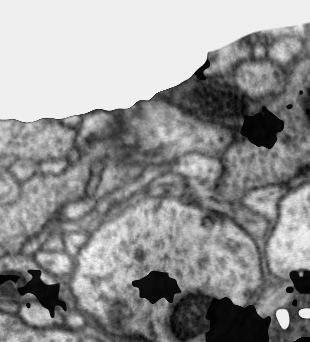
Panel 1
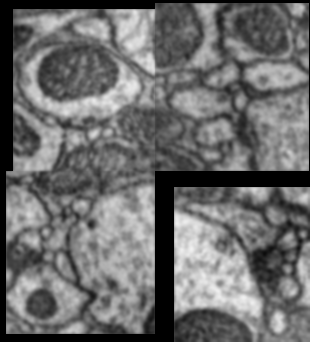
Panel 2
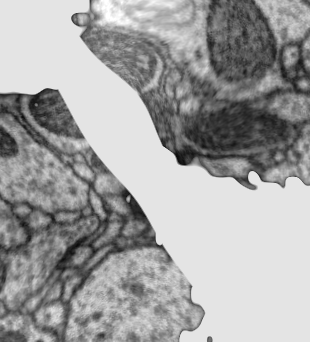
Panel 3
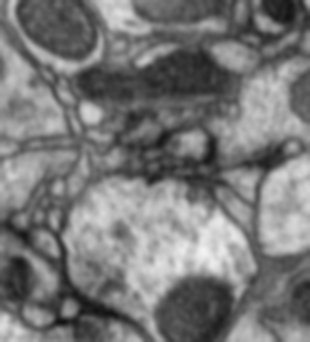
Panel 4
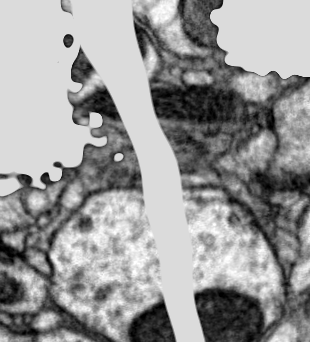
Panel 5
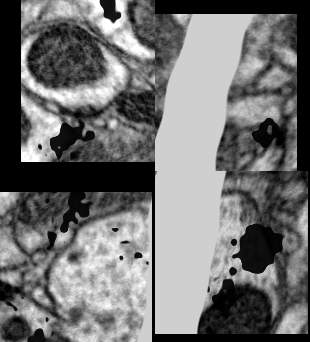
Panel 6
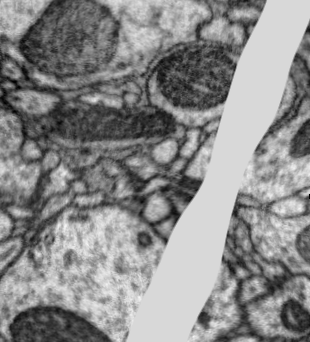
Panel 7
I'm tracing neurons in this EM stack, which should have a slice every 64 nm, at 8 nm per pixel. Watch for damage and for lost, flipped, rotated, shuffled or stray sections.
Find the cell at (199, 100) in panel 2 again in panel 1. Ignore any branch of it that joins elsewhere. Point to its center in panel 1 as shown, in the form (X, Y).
(260, 79)

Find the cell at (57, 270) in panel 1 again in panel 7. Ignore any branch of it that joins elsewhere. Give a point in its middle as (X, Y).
(257, 286)

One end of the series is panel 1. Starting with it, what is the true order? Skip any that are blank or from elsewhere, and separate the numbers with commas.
1, 3, 4, 7, 5, 6, 2

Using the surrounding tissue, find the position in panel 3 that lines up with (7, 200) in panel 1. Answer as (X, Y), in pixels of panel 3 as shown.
(23, 250)

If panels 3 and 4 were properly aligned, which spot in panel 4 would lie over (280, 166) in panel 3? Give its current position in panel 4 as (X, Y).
(226, 118)

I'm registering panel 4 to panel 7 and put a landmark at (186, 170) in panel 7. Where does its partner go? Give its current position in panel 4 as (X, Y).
(69, 129)

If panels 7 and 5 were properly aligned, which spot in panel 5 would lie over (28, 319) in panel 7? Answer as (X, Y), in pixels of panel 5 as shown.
(243, 307)

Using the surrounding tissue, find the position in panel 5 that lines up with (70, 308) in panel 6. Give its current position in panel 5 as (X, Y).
(69, 277)

